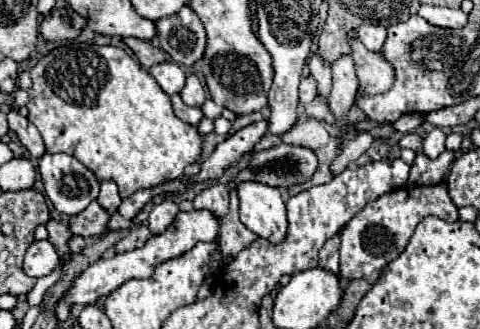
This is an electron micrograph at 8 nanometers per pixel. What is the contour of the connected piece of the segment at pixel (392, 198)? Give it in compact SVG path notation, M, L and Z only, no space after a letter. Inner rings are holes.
M413 185L399 187L391 193L381 195L371 205L365 205L343 229L341 233L341 277L343 279L365 279L375 283L381 271L403 253L415 227L425 217L439 217L443 221L457 219L457 205L451 201L447 193L447 185Z

